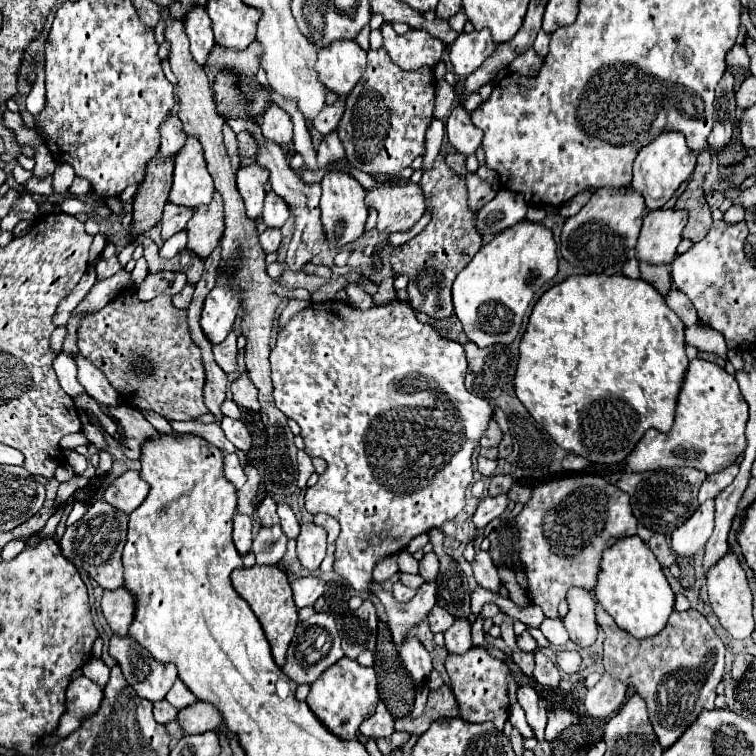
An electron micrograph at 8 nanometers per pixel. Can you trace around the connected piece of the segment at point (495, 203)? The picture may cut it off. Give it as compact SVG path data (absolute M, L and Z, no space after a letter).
M500 189L498 195L478 211L478 233L480 235L496 235L524 219L528 205L520 193Z

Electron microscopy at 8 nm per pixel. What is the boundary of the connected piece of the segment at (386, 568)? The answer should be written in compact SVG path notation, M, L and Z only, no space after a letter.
M398 553L384 558L374 568L374 579L386 581L399 571L397 559Z

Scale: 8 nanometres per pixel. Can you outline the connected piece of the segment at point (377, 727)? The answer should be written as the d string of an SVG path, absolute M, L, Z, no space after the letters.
M380 701L376 707L376 713L360 725L360 733L368 739L382 739L382 737L390 737L394 733L394 719L392 719L390 711L386 709L384 701Z

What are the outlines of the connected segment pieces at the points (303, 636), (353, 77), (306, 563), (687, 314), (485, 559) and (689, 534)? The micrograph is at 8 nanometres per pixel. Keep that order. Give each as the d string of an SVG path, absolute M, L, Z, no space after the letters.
M316 612L306 621L298 621L296 633L288 647L288 661L282 671L298 685L312 683L318 675L322 675L322 671L326 671L330 665L340 661L342 655L344 653L340 647L340 635L334 616L329 612Z
M334 41L330 47L320 49L316 69L326 91L346 97L362 79L366 51L362 51L356 41Z
M314 523L300 525L300 535L296 541L302 567L308 571L316 571L326 557L326 531Z
M672 287L670 293L666 295L666 305L668 305L668 307L670 307L670 309L672 309L680 319L682 319L682 323L684 323L686 327L698 323L696 309L690 305L688 297L686 297L682 291L678 291L676 287Z
M480 551L476 553L474 561L472 561L472 571L474 571L474 579L478 581L480 587L492 591L492 593L498 593L500 591L500 577L498 577L498 571L490 559L490 555L486 551Z
M714 501L698 505L694 515L672 533L672 549L682 557L692 557L704 549L714 529Z

